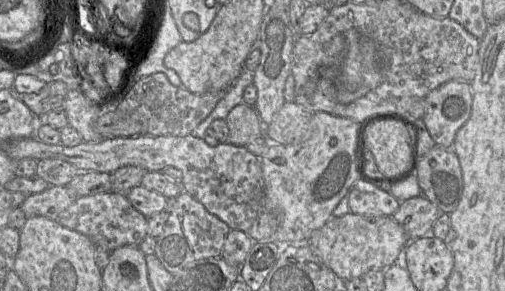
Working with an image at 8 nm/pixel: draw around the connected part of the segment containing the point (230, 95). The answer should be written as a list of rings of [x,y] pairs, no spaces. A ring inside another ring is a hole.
[[[243,70],[234,82],[234,84],[226,91],[224,97],[217,103],[210,115],[204,119],[191,133],[197,138],[203,138],[205,131],[210,127],[211,123],[217,119],[225,120],[229,112],[237,105],[243,102],[243,93],[247,86],[253,84],[254,71]]]

